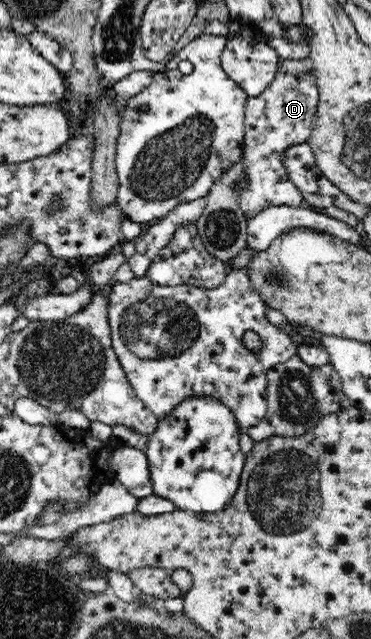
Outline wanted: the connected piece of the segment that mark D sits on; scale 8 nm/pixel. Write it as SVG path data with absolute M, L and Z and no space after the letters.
M281 71L262 94L247 99L242 147L248 186L242 189L240 196L241 209L246 218L269 206L302 206L302 195L289 180L282 155L289 146L310 142L318 101L314 72L298 76Z

